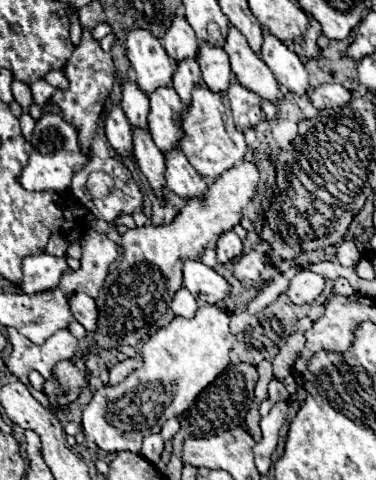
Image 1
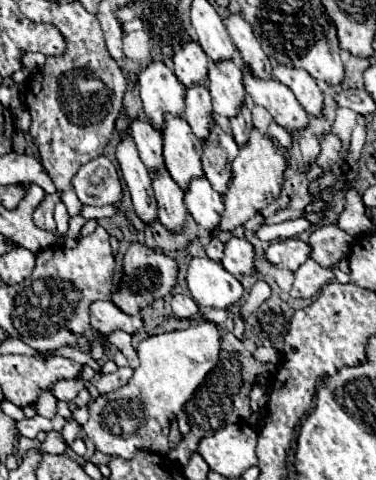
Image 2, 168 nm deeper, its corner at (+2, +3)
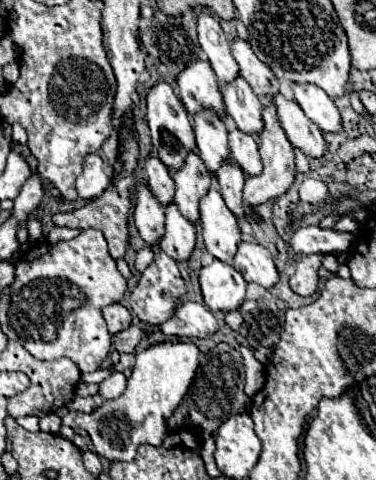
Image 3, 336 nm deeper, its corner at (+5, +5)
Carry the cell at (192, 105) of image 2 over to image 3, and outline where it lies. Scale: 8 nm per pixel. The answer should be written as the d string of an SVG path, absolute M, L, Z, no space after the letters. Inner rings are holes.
M201 111L193 117L193 131L197 139L197 153L209 175L215 177L219 167L231 157L227 145L227 129L215 115L211 115L211 111Z

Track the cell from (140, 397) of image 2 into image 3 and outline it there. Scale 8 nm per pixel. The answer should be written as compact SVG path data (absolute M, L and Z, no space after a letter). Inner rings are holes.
M161 343L137 353L137 361L127 389L119 399L103 403L95 413L83 415L69 411L63 417L63 425L81 427L89 433L95 451L109 461L131 461L135 449L143 443L161 445L167 435L167 419L187 393L193 375L199 367L199 349L193 343Z

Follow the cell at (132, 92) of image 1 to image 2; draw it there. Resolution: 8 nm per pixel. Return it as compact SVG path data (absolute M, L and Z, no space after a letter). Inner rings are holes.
M142 115L134 117L130 123L130 135L138 147L140 159L144 161L144 165L154 171L158 169L158 165L164 167L162 161L162 135L158 133L158 129Z

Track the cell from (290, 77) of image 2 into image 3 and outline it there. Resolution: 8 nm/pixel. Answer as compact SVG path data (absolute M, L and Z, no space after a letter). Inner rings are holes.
M295 85L295 101L305 115L319 125L323 133L339 133L343 129L341 115L329 95L315 85Z

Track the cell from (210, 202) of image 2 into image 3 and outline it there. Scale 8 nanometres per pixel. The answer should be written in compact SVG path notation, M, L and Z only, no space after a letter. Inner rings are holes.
M211 189L201 199L201 227L207 251L219 261L231 263L237 253L237 245L241 243L241 231L237 217L231 215L217 189Z

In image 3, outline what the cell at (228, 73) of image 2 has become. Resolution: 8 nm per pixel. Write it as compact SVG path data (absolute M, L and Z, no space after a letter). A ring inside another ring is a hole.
M243 77L235 79L235 83L227 83L227 87L223 87L221 83L221 93L225 99L225 109L229 117L235 119L237 127L243 133L259 135L263 131L263 119L261 119L263 105L249 87L249 83Z

